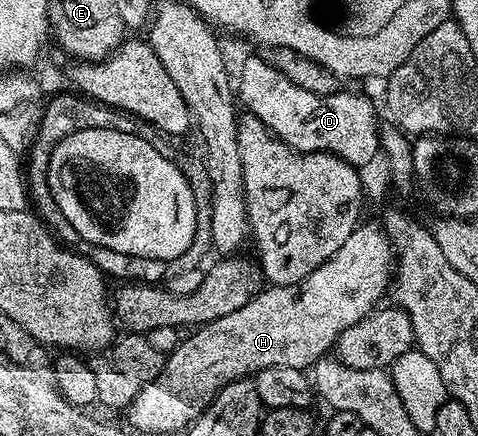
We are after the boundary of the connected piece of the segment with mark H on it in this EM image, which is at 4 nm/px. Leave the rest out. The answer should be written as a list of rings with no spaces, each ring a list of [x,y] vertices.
[[[359,223],[353,234],[340,246],[337,256],[324,262],[308,278],[295,284],[275,284],[266,286],[255,294],[240,309],[226,317],[203,324],[190,336],[181,341],[174,349],[173,359],[194,360],[198,371],[198,380],[202,384],[211,384],[214,390],[224,387],[231,380],[257,374],[263,368],[292,367],[309,369],[318,363],[335,347],[344,330],[356,326],[365,316],[383,303],[382,295],[387,295],[392,284],[392,245],[385,231],[374,224]]]

